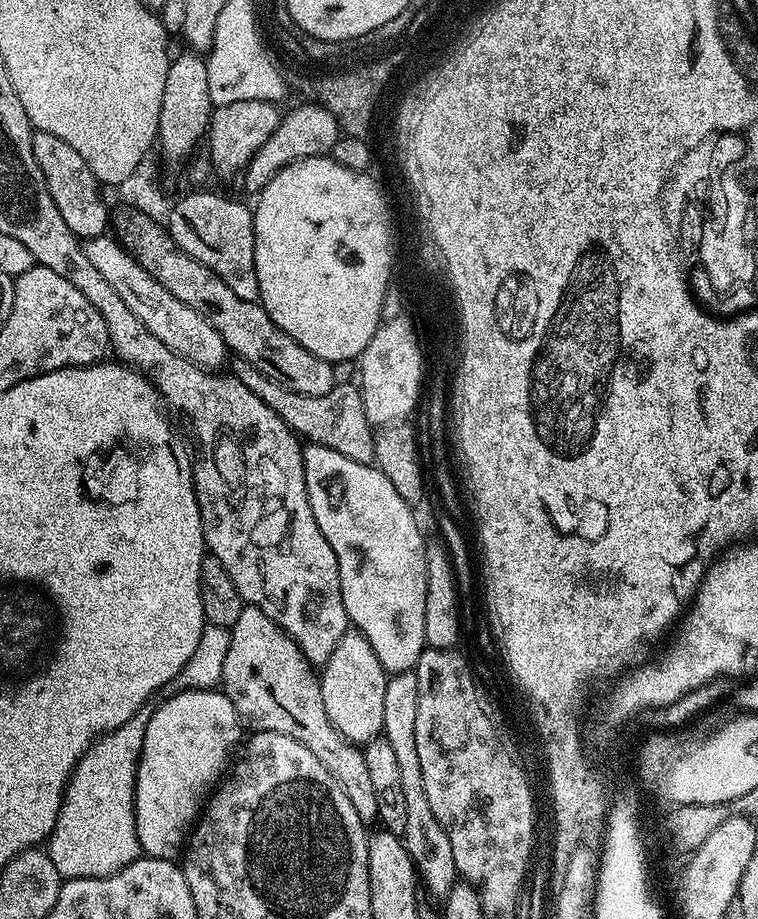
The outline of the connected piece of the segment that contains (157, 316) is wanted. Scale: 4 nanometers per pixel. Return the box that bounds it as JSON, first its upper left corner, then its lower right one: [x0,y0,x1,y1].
[83,234,230,370]

